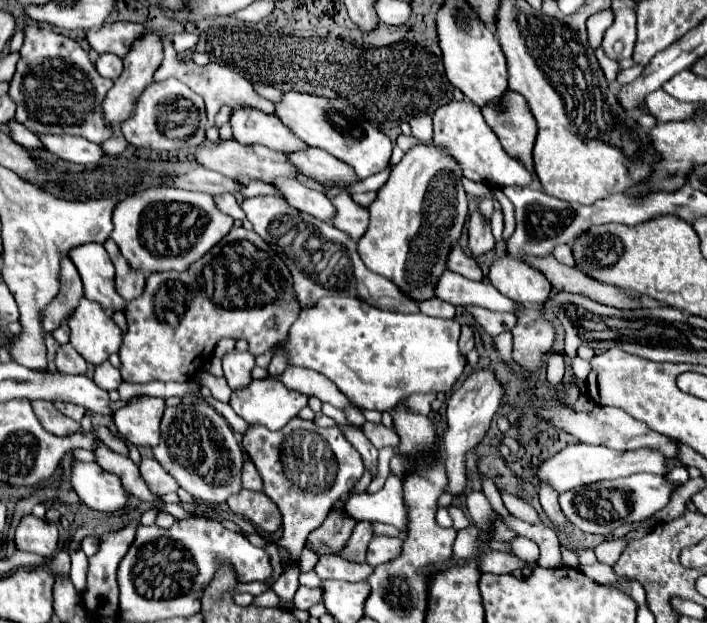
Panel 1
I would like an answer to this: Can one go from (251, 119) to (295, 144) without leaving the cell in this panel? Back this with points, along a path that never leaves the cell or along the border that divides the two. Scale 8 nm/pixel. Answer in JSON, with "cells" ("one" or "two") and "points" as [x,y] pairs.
{"cells":"one","points":[[273,130]]}

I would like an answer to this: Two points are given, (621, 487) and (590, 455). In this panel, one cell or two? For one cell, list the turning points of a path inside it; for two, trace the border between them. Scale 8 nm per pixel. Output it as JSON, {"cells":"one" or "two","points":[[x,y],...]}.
{"cells":"two","points":[[569,490],[591,484],[592,482],[599,482],[600,480],[615,480],[616,478],[623,478],[642,472],[659,475]]}

